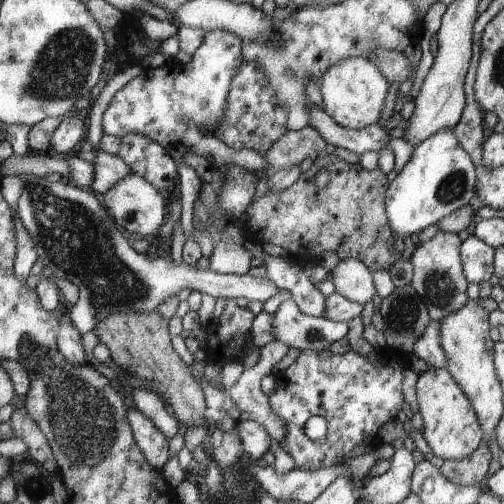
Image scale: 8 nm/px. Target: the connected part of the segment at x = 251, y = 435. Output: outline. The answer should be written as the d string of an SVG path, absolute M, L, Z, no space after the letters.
M239 420L235 425L235 429L242 446L244 446L244 453L250 456L250 460L262 463L264 454L270 452L272 439L264 426L252 420Z

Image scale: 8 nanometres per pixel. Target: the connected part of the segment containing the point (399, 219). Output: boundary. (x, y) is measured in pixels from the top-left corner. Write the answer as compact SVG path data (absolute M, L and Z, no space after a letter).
M452 129L440 131L414 147L414 152L412 152L408 164L389 183L386 196L388 201L385 203L389 223L392 225L393 231L396 232L397 238L413 239L428 226L437 224L442 218L449 216L469 203L475 203L475 188L476 166L474 166L474 162L458 143L458 138L456 138Z

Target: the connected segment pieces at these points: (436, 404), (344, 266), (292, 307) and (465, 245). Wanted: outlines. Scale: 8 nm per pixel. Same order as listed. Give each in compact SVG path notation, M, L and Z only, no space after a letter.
M430 368L427 372L420 374L416 393L420 415L424 420L423 436L435 456L444 461L463 460L485 442L484 432L472 409L472 404L446 368Z
M354 258L340 260L330 273L330 280L336 292L350 302L368 304L376 293L372 272Z
M289 299L282 302L274 313L272 339L280 340L290 349L322 351L344 339L348 331L346 322L303 314L296 302Z
M471 234L464 242L461 242L459 252L463 274L468 283L482 284L492 278L495 254L495 249L492 246L488 246Z

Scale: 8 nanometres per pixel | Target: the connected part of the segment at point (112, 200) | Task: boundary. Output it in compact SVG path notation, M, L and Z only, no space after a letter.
M130 174L116 182L108 192L103 195L102 202L109 208L110 214L114 216L114 221L123 230L130 233L132 237L150 236L156 238L158 228L164 224L164 200L160 196L157 188L140 175Z

